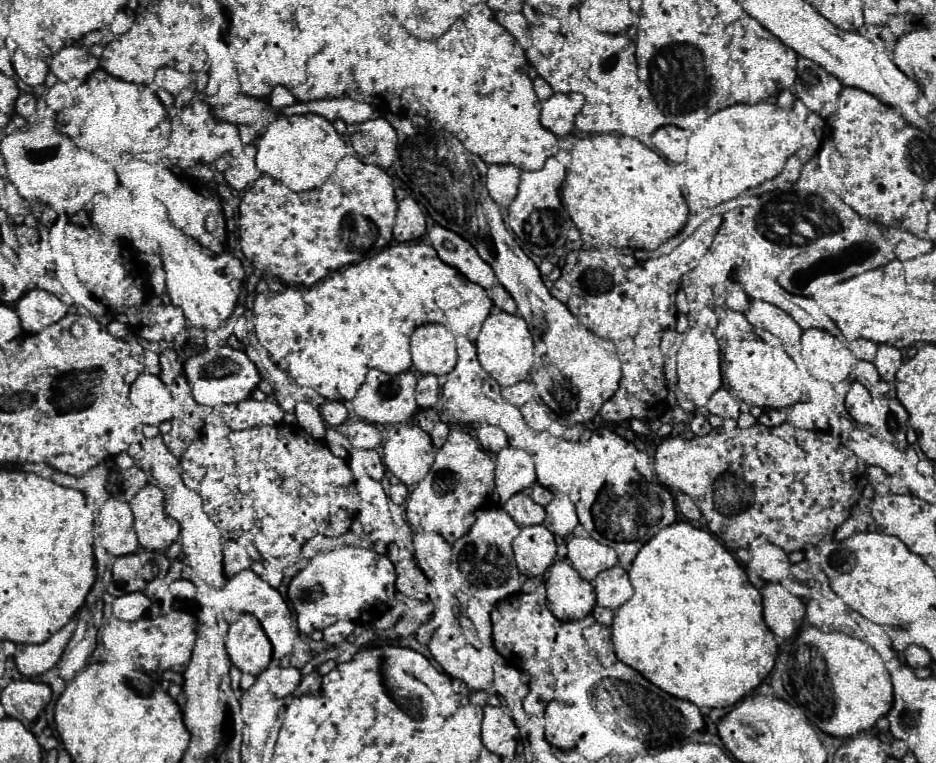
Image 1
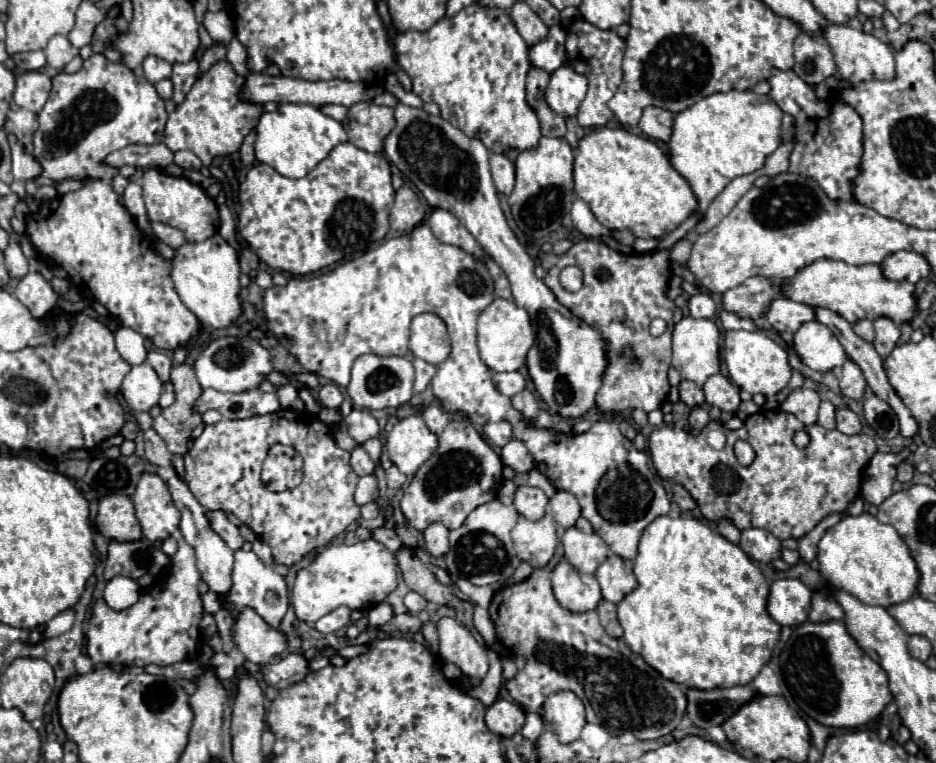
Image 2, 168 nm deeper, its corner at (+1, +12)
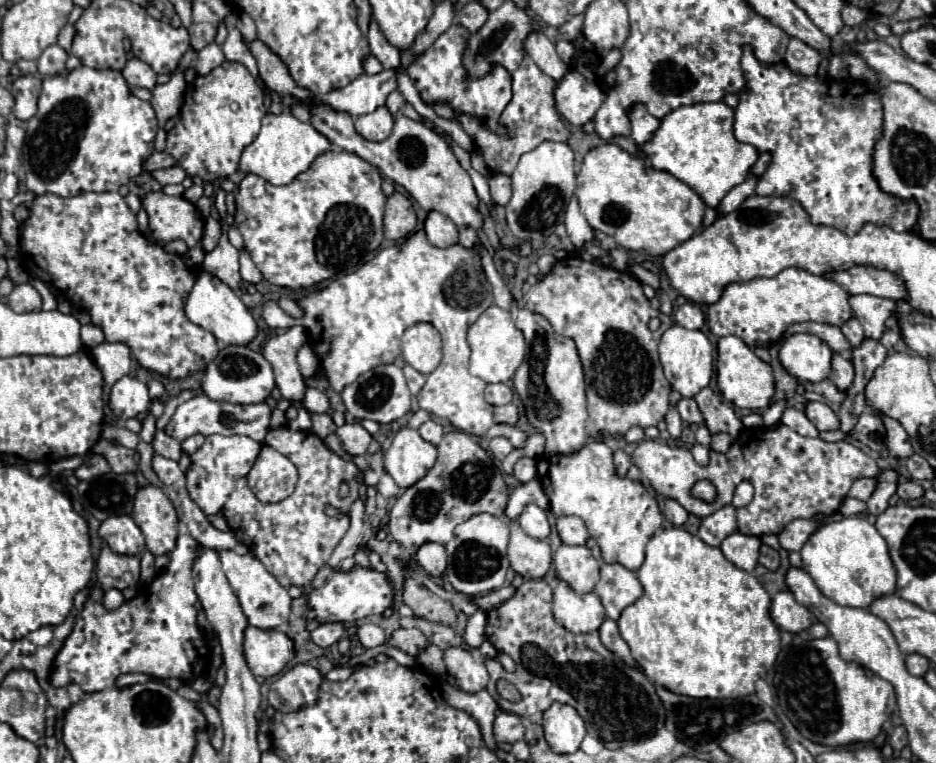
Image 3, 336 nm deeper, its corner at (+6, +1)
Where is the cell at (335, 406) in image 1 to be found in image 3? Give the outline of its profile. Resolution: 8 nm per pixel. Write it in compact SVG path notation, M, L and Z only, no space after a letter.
M308 388L306 390L306 396L304 396L304 406L310 410L310 412L328 412L330 410L330 400L324 392L316 390L316 388Z

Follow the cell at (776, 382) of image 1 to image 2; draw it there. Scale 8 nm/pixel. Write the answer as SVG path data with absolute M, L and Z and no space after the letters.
M727 331L723 359L727 363L727 371L729 371L731 381L739 389L743 389L751 395L763 393L765 397L773 397L791 379L791 365L787 361L787 353L761 331L755 331L755 333L751 333L751 331Z

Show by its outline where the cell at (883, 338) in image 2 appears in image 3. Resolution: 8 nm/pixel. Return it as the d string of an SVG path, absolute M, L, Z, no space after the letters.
M868 294L850 296L850 306L856 312L856 320L862 324L866 338L880 340L884 322L896 310L896 302L888 298L876 298Z

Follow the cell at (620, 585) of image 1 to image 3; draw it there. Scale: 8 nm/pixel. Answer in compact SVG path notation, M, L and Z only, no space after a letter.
M604 564L594 592L602 600L606 616L618 620L620 612L638 600L642 584L638 582L636 572L624 568L622 564Z

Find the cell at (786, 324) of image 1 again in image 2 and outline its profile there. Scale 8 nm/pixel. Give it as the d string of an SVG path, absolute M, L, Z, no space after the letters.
M775 299L765 317L777 331L795 333L801 323L815 321L815 311L809 305L801 305L789 299Z

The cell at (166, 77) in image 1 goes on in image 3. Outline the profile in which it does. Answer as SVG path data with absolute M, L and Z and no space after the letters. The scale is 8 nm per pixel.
M138 58L128 60L128 64L122 70L122 76L126 78L126 82L130 86L140 86L146 90L152 90L156 86L156 78L158 78L156 72L146 62L142 62Z

